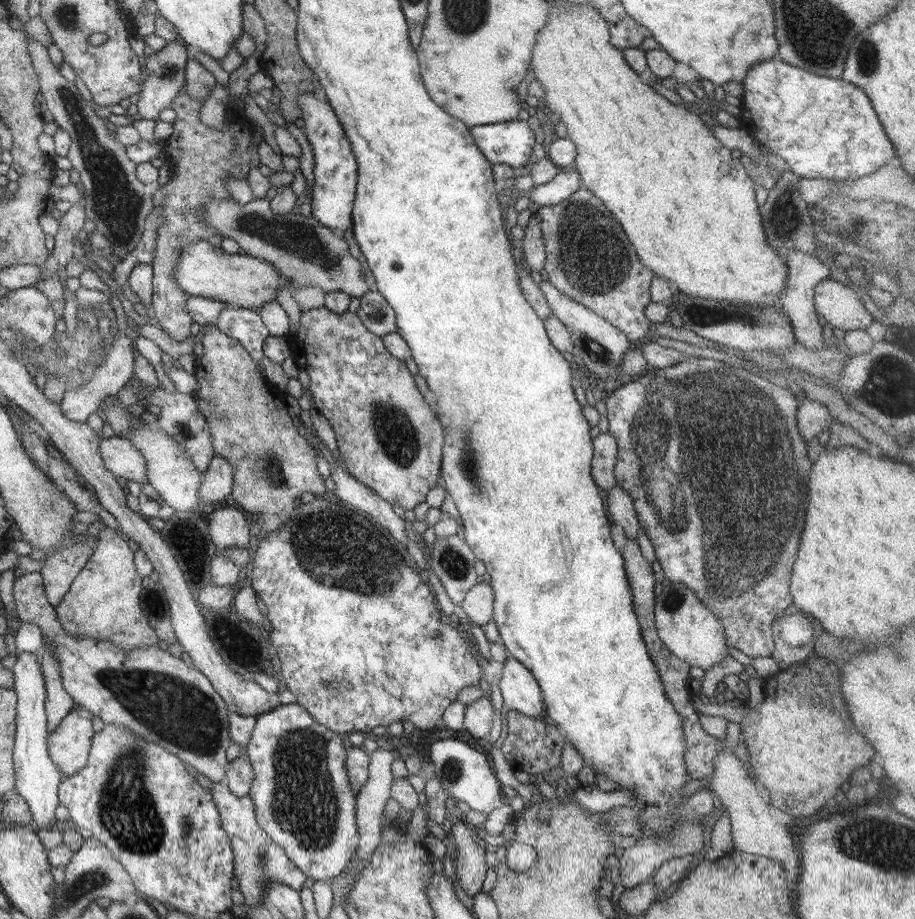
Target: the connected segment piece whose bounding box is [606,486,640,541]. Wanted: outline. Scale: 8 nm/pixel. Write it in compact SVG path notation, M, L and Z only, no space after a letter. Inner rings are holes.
M614 486L611 491L607 491L606 496L607 512L611 515L613 524L621 528L625 538L636 541L640 527L638 526L631 498L618 486Z

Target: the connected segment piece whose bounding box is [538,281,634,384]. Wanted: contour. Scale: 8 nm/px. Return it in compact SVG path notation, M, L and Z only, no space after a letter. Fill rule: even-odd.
M541 281L538 286L541 294L546 298L552 315L556 316L569 331L575 348L573 355L588 368L589 372L598 374L610 384L613 379L620 380L618 366L626 350L633 347L633 343L623 334L623 331L616 329L610 322L603 320L600 316L591 312L587 307L571 300L565 294L559 292L547 281Z

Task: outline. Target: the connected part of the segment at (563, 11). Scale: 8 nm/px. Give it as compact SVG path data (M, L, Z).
M568 1L565 5L550 5L547 14L547 23L543 29L535 35L535 47L531 51L529 70L532 72L533 80L539 82L543 88L544 96L541 98L543 105L547 105L551 118L563 123L566 128L568 139L575 146L575 159L572 169L580 176L581 187L594 194L607 210L613 212L615 220L621 224L622 229L641 260L641 264L651 270L656 276L665 278L674 288L676 295L698 296L705 301L737 303L737 305L749 305L751 307L775 307L777 311L778 297L782 295L786 285L788 268L786 261L772 249L766 241L766 234L761 222L760 207L755 203L753 194L755 184L749 179L743 165L736 159L736 154L724 148L722 144L710 133L708 127L701 121L700 115L696 115L691 109L674 105L655 93L651 86L643 84L637 74L633 73L623 55L609 43L609 27L607 23L595 13L590 6L574 6Z

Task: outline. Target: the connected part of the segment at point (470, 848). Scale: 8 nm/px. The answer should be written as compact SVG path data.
M460 817L456 818L450 827L451 838L456 844L456 873L458 881L455 884L459 894L464 894L470 901L471 896L482 889L485 876L484 850L473 840L472 832L465 827Z

